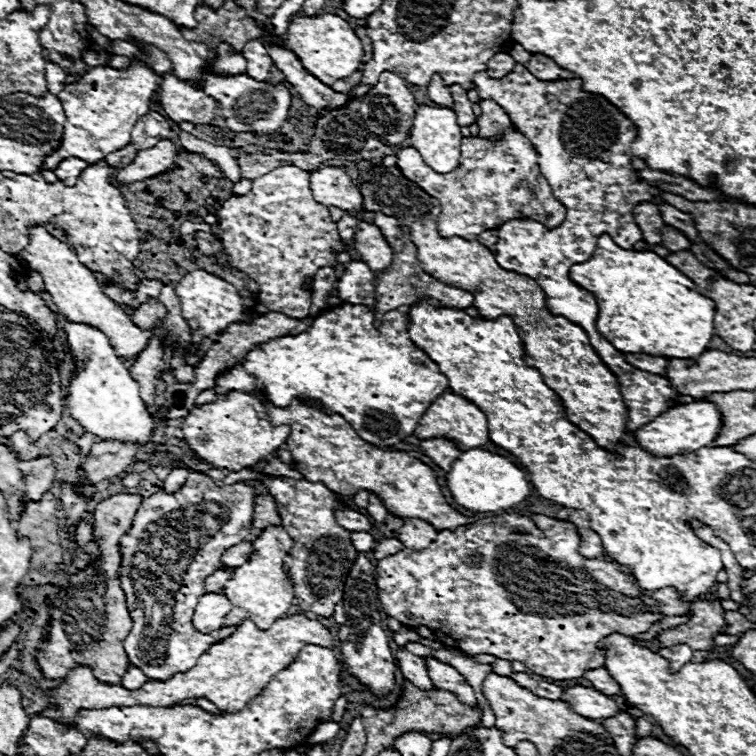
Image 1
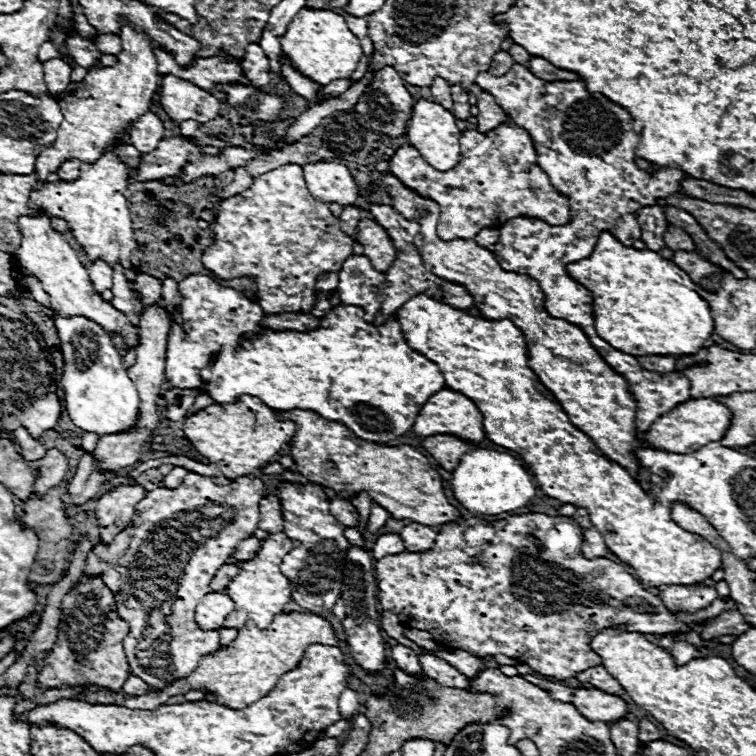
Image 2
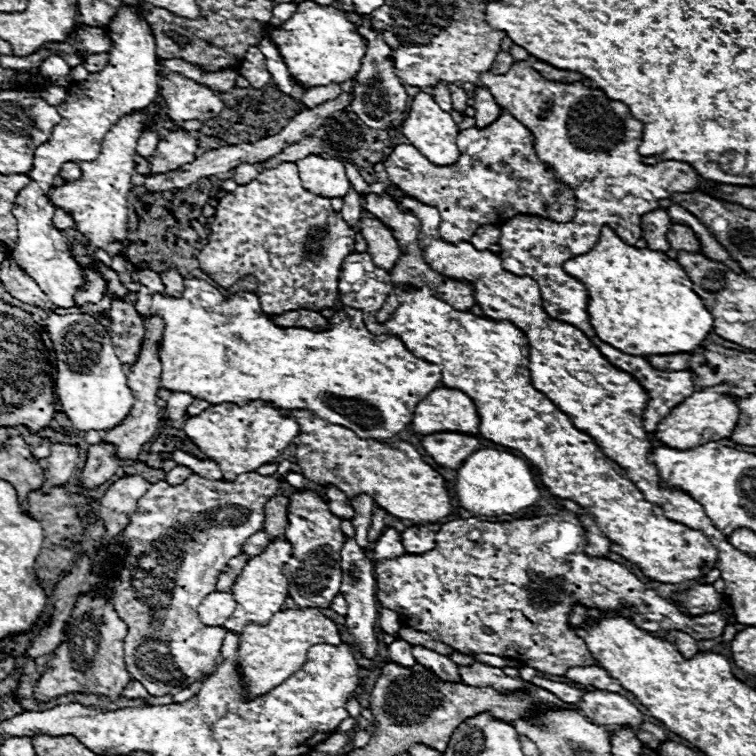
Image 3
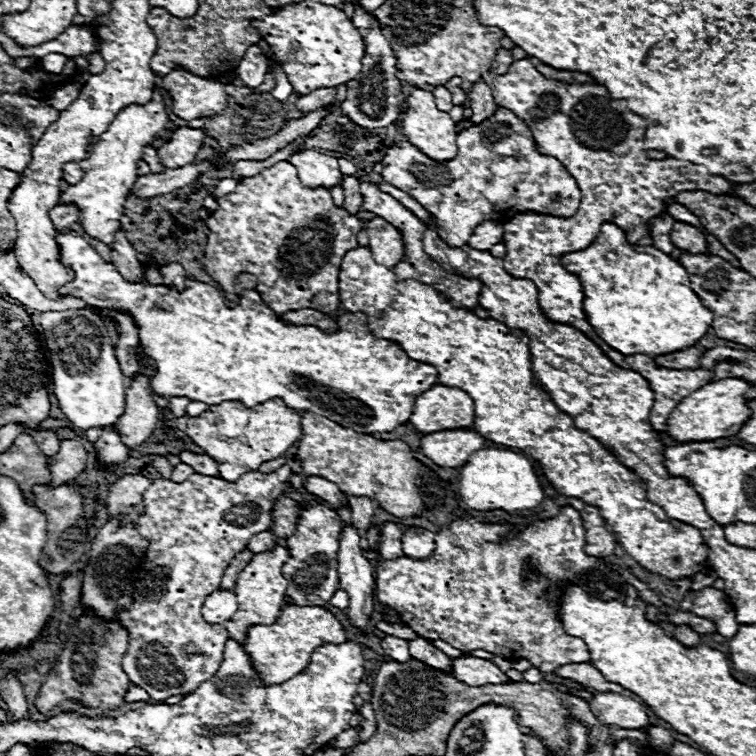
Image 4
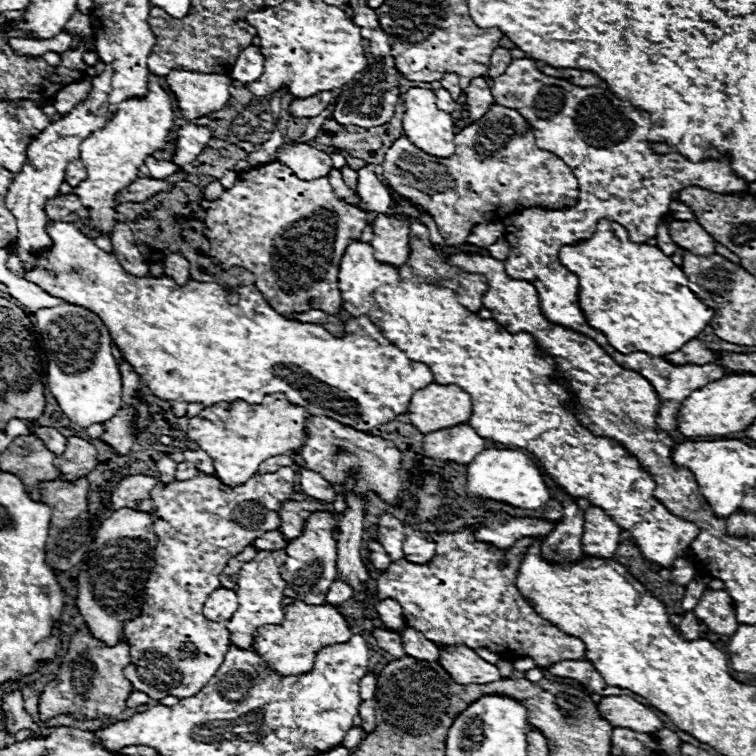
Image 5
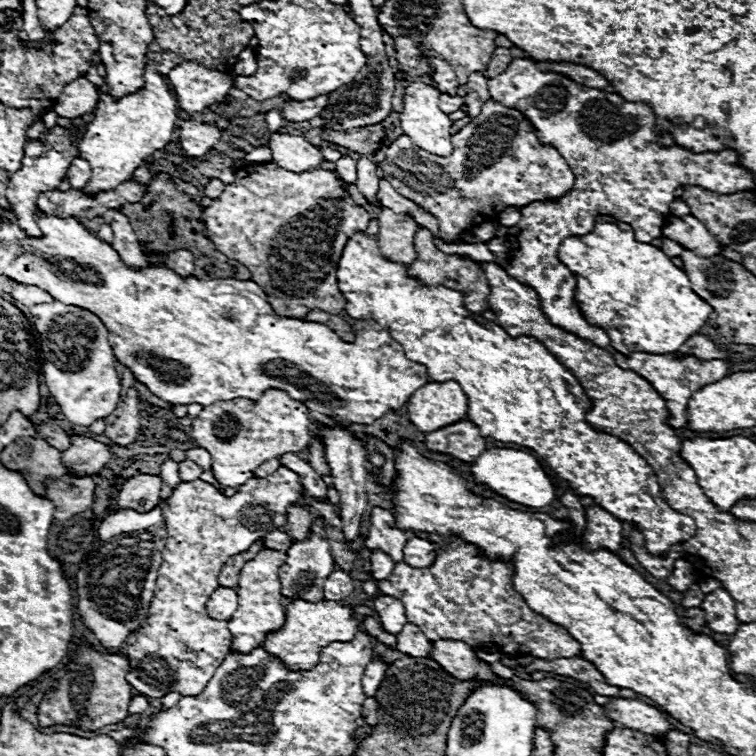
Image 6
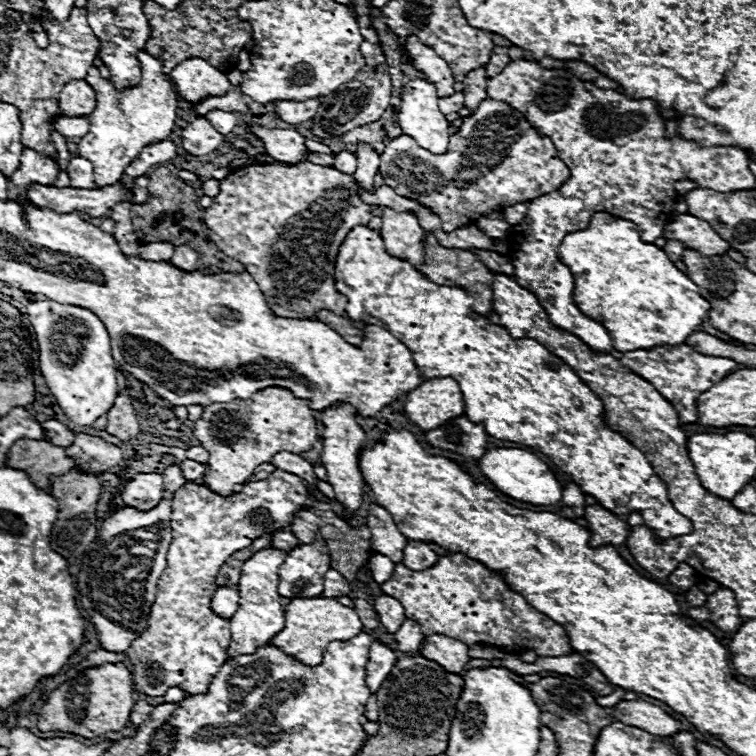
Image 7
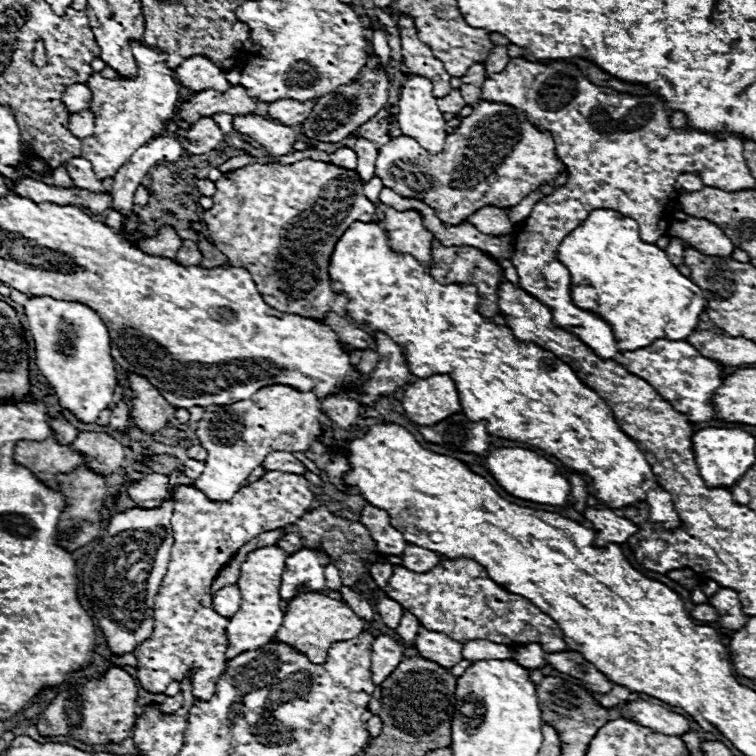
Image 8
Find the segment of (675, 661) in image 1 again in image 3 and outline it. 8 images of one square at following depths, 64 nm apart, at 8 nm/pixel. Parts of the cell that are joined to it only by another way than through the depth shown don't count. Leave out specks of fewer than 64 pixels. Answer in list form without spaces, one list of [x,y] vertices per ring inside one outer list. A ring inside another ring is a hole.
[[[678,630],[674,636],[676,636],[676,640],[680,640],[680,642],[676,642],[676,648],[678,648],[684,656],[694,656],[694,654],[698,652],[696,640],[694,640],[690,634],[686,634],[686,632]]]

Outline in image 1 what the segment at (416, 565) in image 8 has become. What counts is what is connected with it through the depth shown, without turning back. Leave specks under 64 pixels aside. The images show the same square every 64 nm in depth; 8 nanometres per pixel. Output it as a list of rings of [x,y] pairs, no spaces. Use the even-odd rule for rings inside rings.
[[[412,518],[404,520],[404,526],[400,528],[400,534],[398,534],[402,544],[410,550],[428,548],[436,540],[436,536],[438,536],[438,532],[434,526],[422,522],[422,520],[412,520]]]

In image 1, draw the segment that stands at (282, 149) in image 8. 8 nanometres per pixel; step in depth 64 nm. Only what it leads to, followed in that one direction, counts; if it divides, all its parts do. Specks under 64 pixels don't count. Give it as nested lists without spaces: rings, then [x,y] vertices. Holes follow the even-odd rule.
[[[320,166],[310,172],[314,200],[326,206],[338,206],[348,212],[362,212],[362,194],[340,166]]]

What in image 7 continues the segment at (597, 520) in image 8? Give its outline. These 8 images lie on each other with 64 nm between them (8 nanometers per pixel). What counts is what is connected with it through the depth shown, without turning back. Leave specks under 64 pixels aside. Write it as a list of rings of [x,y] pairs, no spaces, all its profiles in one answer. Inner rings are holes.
[[[598,504],[586,506],[584,518],[588,520],[588,530],[592,534],[592,540],[590,540],[592,546],[604,546],[604,544],[620,546],[622,542],[626,542],[630,534],[630,526],[624,520],[620,520],[616,514],[612,514],[610,510],[604,510]]]

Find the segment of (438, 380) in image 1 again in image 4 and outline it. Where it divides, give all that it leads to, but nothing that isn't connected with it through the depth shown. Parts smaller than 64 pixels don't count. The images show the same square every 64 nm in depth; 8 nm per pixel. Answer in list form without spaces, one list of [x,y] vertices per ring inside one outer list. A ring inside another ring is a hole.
[[[56,232],[60,260],[66,268],[74,270],[74,280],[64,284],[58,292],[62,296],[80,298],[86,306],[96,310],[108,310],[116,322],[116,312],[128,312],[138,328],[138,362],[144,358],[154,360],[156,374],[150,378],[150,388],[158,396],[186,396],[188,400],[204,404],[242,402],[244,406],[256,406],[270,398],[282,398],[286,406],[294,410],[308,410],[318,416],[326,416],[340,426],[352,428],[360,434],[390,432],[398,424],[406,422],[412,414],[414,398],[438,382],[434,366],[416,362],[390,340],[378,338],[368,330],[366,314],[346,312],[340,316],[340,330],[326,334],[316,326],[294,326],[282,322],[262,302],[256,290],[242,290],[242,298],[236,306],[228,306],[224,290],[198,280],[186,280],[186,288],[178,292],[166,284],[152,286],[148,282],[128,282],[116,270],[112,262],[106,262],[80,234]]]

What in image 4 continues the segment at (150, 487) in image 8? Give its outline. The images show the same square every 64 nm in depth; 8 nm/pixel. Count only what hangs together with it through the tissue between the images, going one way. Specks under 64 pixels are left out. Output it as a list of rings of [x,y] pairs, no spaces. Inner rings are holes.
[[[126,474],[126,476],[118,478],[110,486],[110,492],[106,498],[106,508],[108,508],[110,516],[124,514],[124,518],[130,520],[128,512],[132,512],[134,518],[140,512],[144,512],[142,494],[150,488],[150,484],[152,484],[152,480],[146,476],[140,476],[140,474]]]

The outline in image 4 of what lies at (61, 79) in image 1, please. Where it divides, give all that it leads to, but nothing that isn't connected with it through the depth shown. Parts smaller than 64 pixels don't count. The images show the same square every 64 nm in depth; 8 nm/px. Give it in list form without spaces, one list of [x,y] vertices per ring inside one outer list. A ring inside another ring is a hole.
[[[48,54],[42,58],[42,66],[54,74],[60,74],[64,64],[66,64],[66,56],[62,56],[62,54]]]

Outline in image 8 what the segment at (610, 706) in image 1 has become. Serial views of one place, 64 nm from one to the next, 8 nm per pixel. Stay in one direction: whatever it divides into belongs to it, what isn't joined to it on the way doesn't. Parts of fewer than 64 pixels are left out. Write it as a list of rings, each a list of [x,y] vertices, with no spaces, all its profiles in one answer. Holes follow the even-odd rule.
[[[644,700],[630,702],[620,714],[646,728],[652,728],[654,732],[668,734],[668,736],[682,736],[688,732],[688,726],[690,726],[686,716],[670,712],[662,706],[656,706],[656,704],[644,702]]]

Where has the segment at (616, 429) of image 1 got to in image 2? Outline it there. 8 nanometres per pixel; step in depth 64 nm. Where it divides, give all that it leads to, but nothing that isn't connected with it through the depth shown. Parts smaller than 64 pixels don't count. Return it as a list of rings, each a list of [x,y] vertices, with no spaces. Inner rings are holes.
[[[390,172],[386,174],[384,182],[378,182],[378,184],[372,184],[372,192],[366,192],[364,194],[368,202],[374,202],[374,204],[392,204],[396,208],[396,212],[400,212],[404,218],[416,218],[418,224],[422,226],[420,228],[420,238],[414,240],[426,268],[430,272],[434,272],[436,276],[444,278],[444,280],[450,280],[450,282],[456,282],[456,284],[464,284],[468,288],[468,292],[474,296],[474,306],[480,308],[482,316],[484,318],[508,318],[512,320],[520,330],[522,334],[526,336],[526,344],[528,344],[528,366],[532,368],[532,372],[538,376],[540,384],[558,400],[558,404],[562,406],[562,410],[568,414],[570,422],[586,432],[594,444],[614,462],[618,462],[620,466],[624,466],[630,476],[634,476],[644,490],[650,488],[650,472],[646,468],[640,466],[638,458],[636,458],[636,450],[640,450],[644,444],[642,444],[642,438],[640,438],[640,432],[636,430],[636,398],[630,394],[630,388],[628,388],[628,380],[614,372],[604,360],[602,356],[598,356],[598,350],[588,342],[586,334],[582,332],[582,328],[566,322],[566,320],[558,320],[558,318],[552,318],[546,310],[544,310],[544,294],[538,286],[538,282],[526,274],[514,274],[514,272],[506,272],[500,268],[496,256],[478,246],[476,242],[472,240],[440,240],[438,234],[436,234],[436,226],[438,226],[438,216],[440,216],[440,206],[432,200],[426,200],[422,196],[418,196],[416,192],[408,190],[396,176],[392,176]]]

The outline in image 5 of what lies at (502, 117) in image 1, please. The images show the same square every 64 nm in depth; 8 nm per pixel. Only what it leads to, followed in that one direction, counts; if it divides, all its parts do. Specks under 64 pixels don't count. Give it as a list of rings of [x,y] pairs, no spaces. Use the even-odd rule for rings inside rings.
[[[482,76],[472,78],[470,86],[464,88],[464,94],[466,94],[466,108],[468,108],[472,120],[482,118],[486,114],[488,106],[494,102],[490,88],[488,88],[488,82]]]

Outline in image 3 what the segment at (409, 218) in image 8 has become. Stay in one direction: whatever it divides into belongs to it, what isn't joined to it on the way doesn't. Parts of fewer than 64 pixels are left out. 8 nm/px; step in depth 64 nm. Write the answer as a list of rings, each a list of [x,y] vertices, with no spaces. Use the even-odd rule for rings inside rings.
[[[362,218],[360,232],[368,242],[368,252],[374,264],[378,264],[378,268],[390,270],[402,256],[402,250],[398,246],[398,240],[394,238],[394,232],[376,218]]]

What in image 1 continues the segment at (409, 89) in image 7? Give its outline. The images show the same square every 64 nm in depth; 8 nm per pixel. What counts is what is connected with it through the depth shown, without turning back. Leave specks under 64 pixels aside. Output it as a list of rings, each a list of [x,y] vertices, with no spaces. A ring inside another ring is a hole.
[[[420,104],[416,108],[416,114],[414,114],[414,122],[412,122],[412,130],[410,130],[410,142],[414,148],[418,148],[424,162],[440,174],[452,172],[460,162],[462,134],[460,134],[460,126],[456,122],[456,114],[450,108]]]

